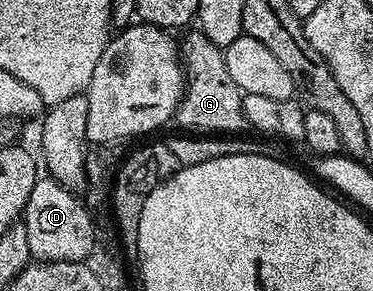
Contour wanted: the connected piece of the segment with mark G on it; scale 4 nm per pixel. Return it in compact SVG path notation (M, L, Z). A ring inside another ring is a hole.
M198 29L187 32L184 43L179 44L182 62L186 68L186 86L180 96L180 104L174 116L188 133L240 133L248 127L244 116L244 95L234 85L230 72L226 69L223 50L214 45Z

